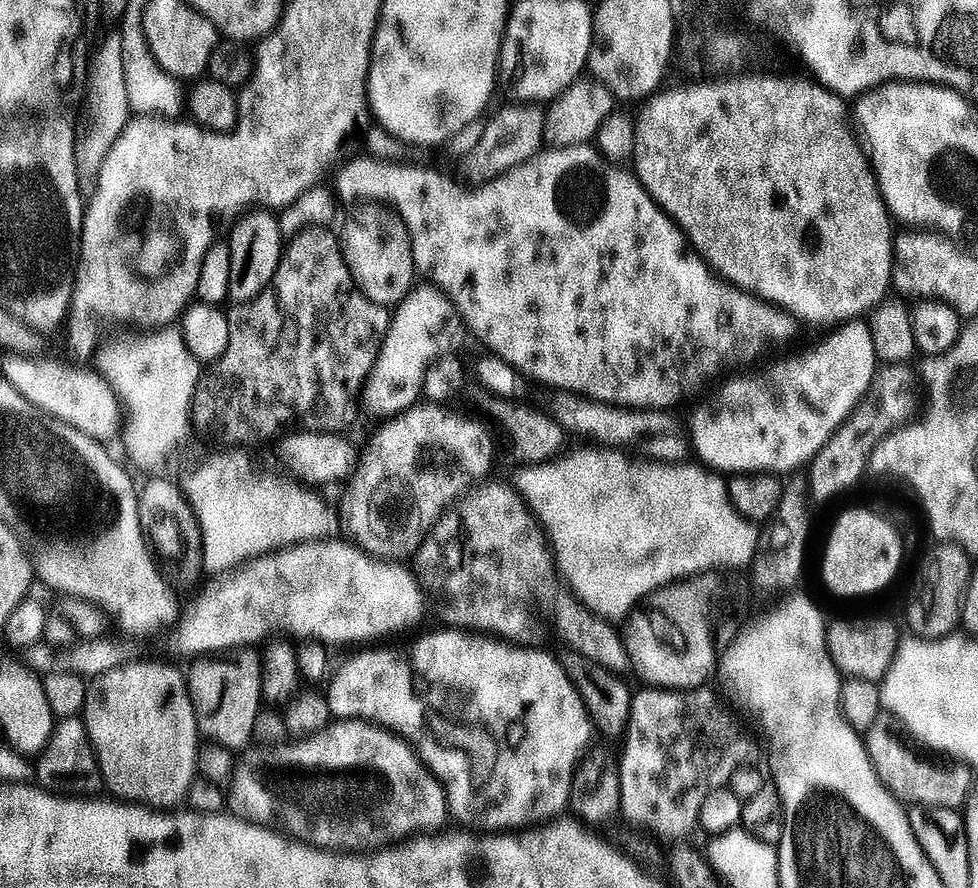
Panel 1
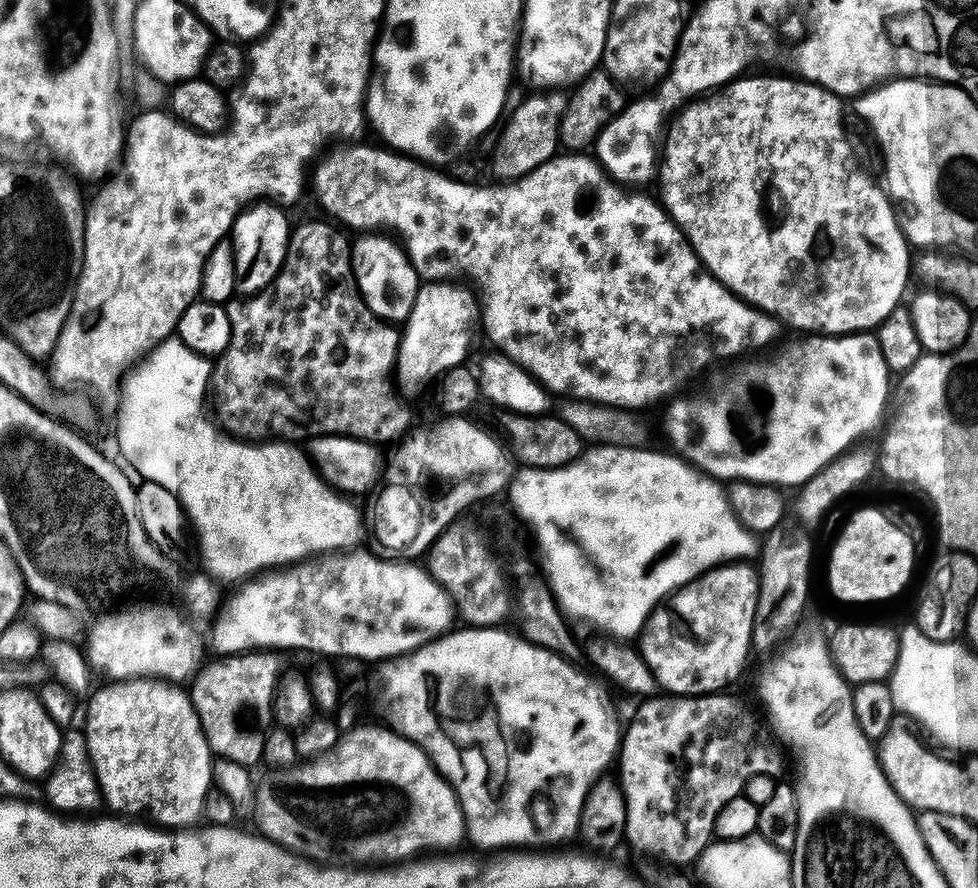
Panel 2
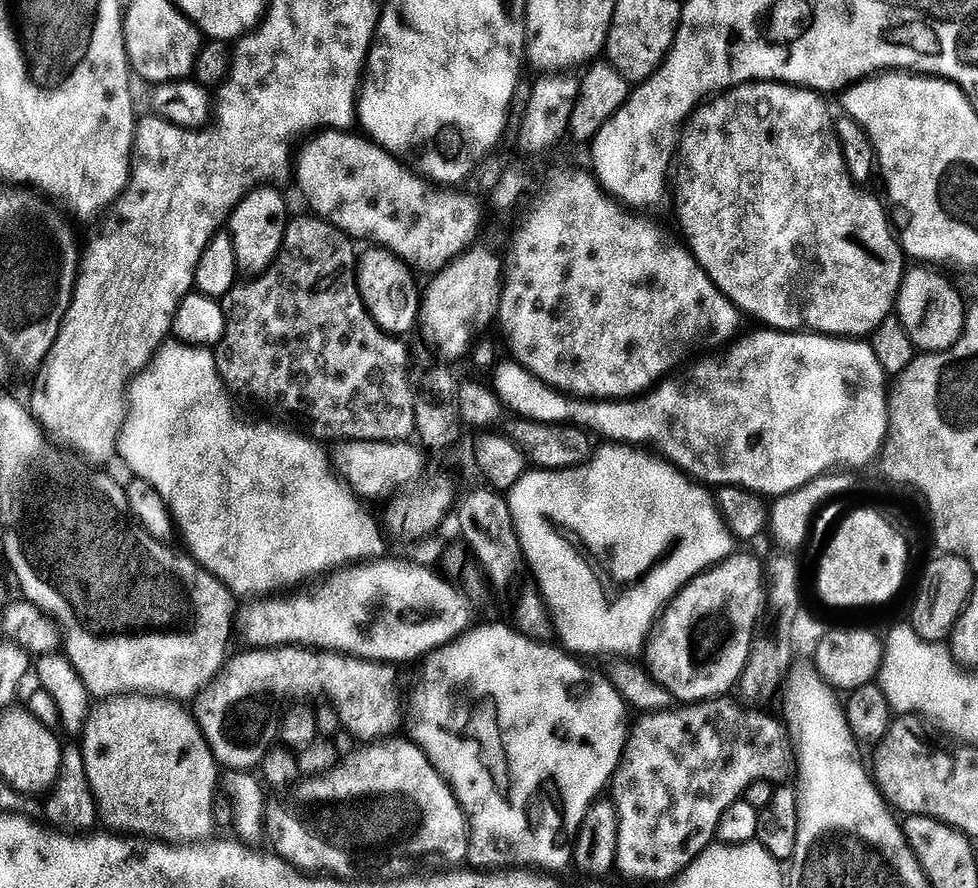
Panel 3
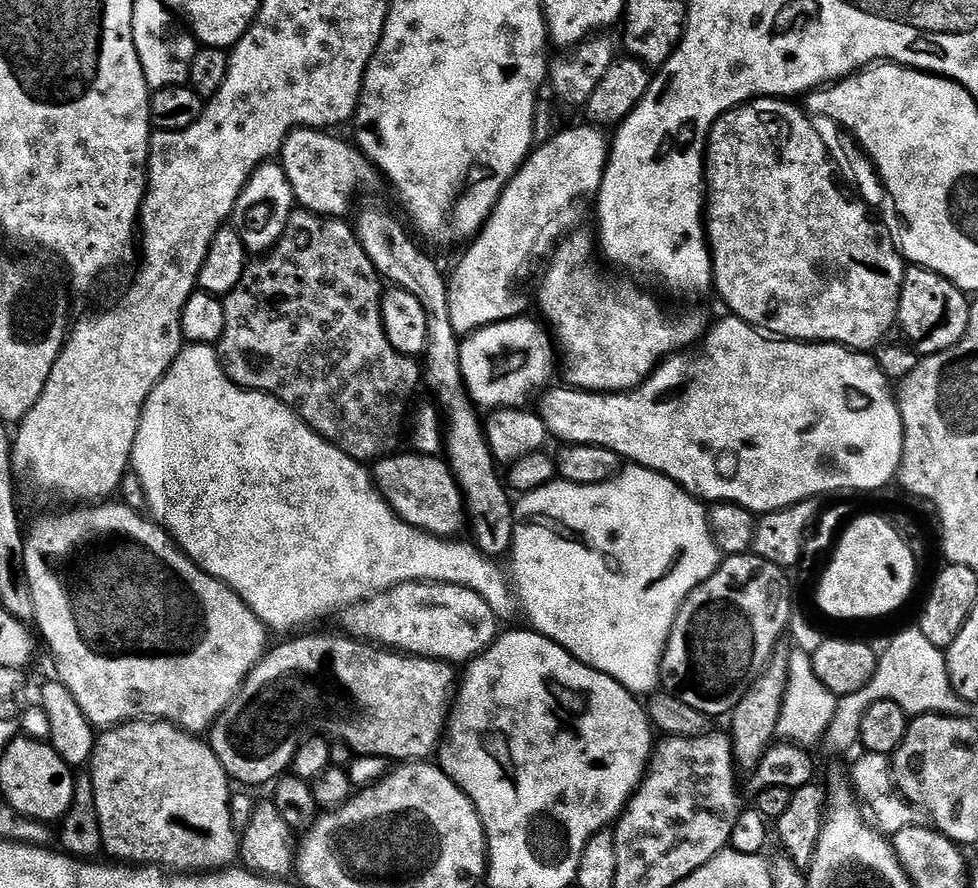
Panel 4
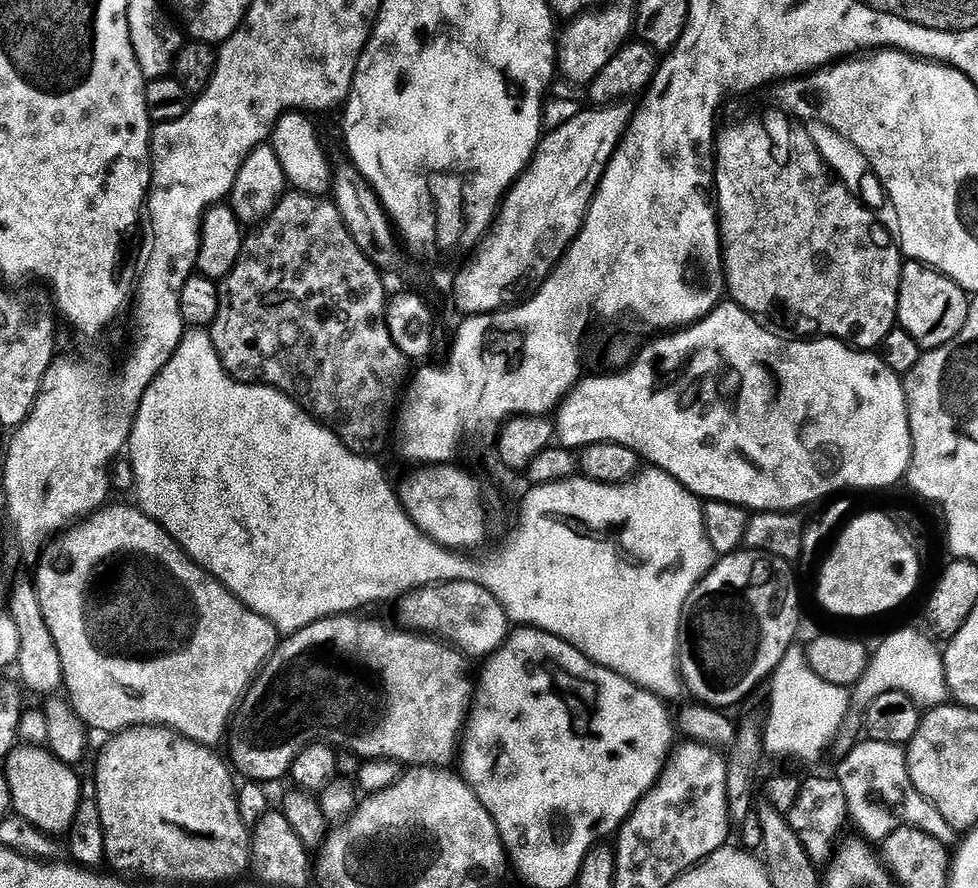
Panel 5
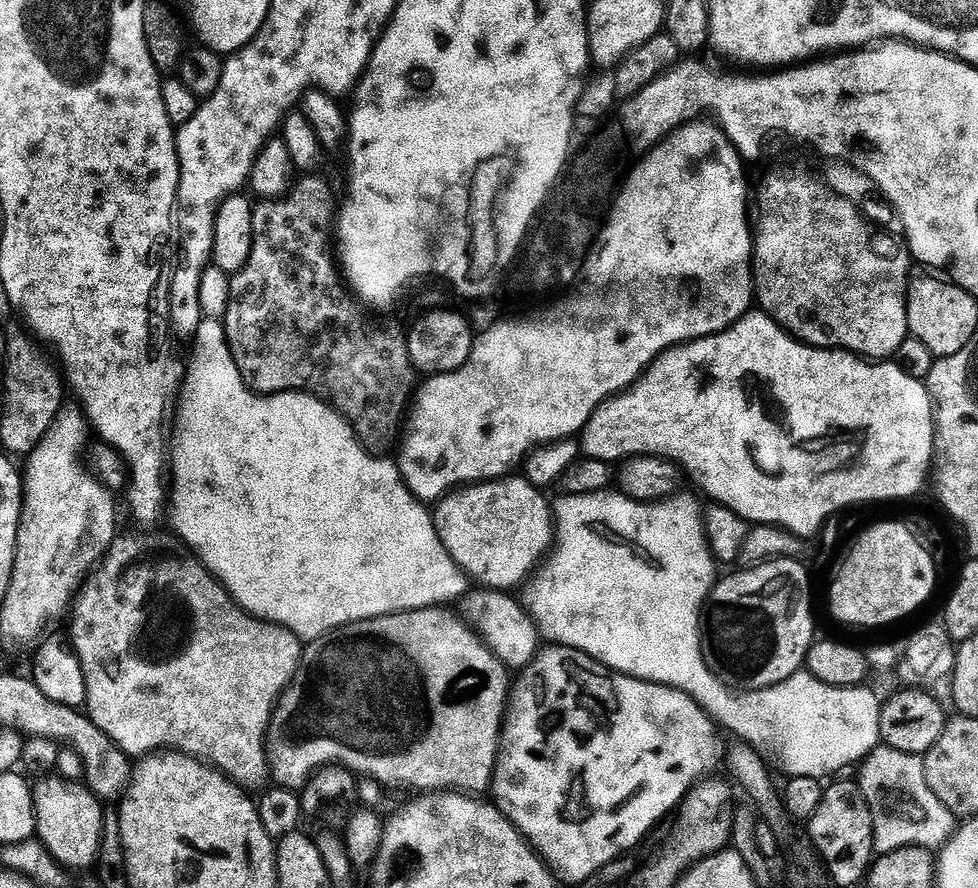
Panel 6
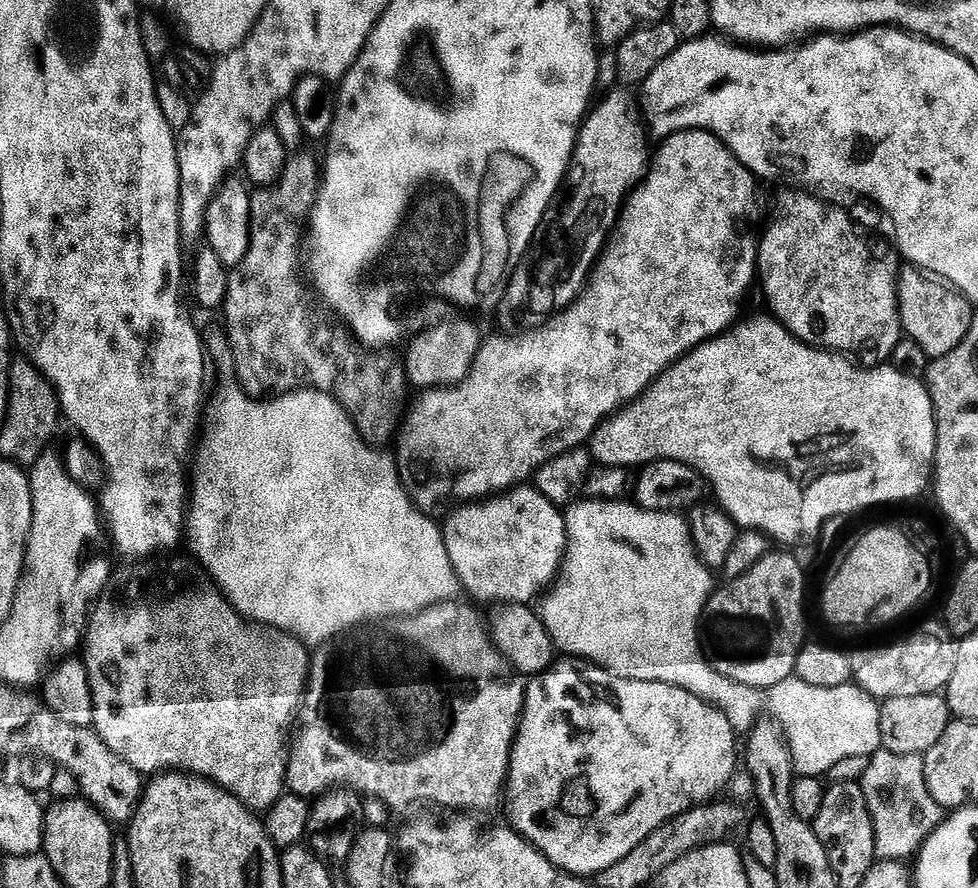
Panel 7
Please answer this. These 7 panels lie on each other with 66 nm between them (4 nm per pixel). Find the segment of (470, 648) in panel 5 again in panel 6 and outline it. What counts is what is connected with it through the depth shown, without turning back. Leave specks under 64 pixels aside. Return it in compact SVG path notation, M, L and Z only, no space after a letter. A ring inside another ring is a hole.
M484 588L471 591L462 602L464 604L463 615L472 624L480 621L478 635L488 649L505 667L511 671L518 672L528 667L535 659L540 643L539 629L535 621L527 613L527 609L518 601L510 597L509 593L499 589Z

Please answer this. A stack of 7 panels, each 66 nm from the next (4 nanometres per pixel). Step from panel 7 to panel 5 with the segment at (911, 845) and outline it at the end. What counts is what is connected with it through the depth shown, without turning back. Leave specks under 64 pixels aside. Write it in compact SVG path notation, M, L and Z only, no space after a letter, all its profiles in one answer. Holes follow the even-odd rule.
M869 738L853 743L850 751L842 756L841 764L834 772L840 781L842 790L848 799L848 810L853 821L860 823L860 828L876 842L883 842L890 834L903 828L913 828L922 834L933 836L943 844L952 846L957 843L958 834L938 814L934 806L914 786L908 769L908 754L901 745L880 742Z

